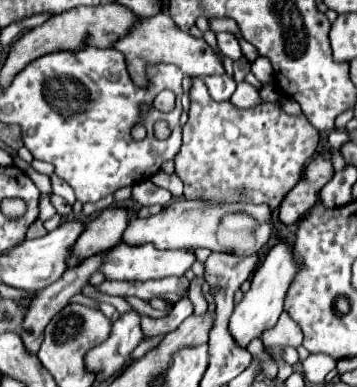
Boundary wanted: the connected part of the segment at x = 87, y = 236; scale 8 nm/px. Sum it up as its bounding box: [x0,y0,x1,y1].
[69,207,129,267]

